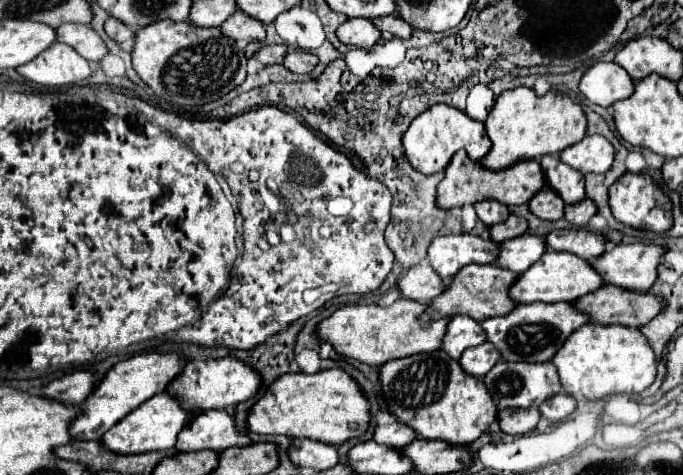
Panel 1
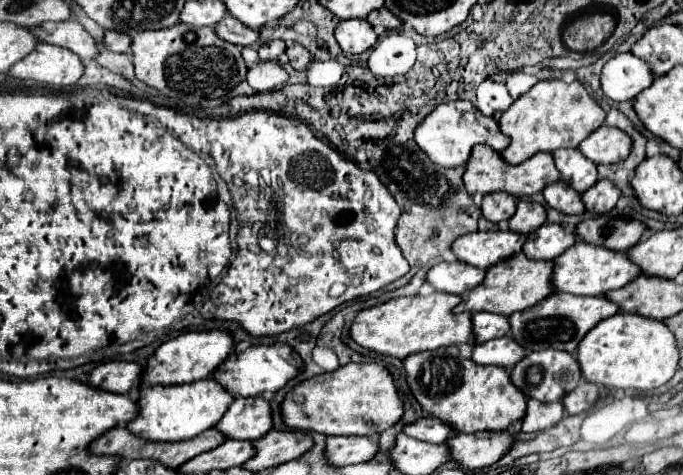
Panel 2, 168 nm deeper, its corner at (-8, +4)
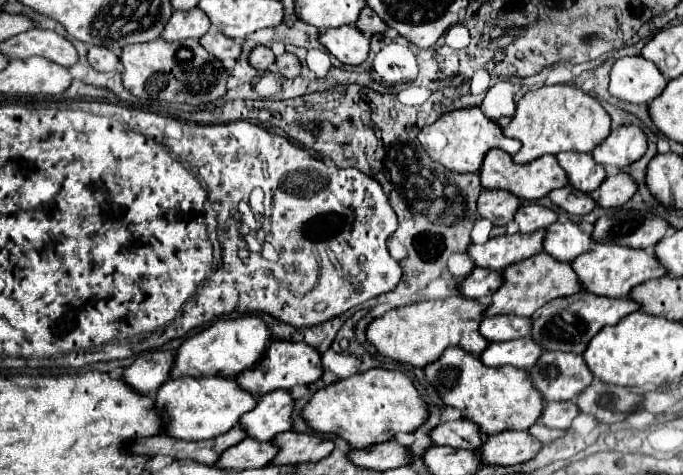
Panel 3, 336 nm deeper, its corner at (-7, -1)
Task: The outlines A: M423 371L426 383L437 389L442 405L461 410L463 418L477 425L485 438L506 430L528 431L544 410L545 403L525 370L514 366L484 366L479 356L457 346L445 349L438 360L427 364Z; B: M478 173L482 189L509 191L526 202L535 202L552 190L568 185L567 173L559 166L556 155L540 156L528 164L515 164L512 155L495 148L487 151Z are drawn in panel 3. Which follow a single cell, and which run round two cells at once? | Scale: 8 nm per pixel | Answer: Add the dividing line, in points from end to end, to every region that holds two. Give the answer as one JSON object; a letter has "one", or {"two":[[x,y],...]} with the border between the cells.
{"A":"one","B":"one"}

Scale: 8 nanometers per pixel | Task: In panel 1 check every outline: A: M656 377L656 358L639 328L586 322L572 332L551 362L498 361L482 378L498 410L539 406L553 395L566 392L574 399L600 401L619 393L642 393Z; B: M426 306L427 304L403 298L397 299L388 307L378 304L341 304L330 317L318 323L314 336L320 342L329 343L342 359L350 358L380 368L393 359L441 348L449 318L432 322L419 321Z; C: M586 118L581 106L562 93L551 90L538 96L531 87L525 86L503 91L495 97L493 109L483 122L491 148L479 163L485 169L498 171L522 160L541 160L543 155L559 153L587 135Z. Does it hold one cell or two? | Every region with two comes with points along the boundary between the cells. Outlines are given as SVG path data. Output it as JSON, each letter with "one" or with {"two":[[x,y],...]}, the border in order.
{"A":{"two":[[551,362],[557,372],[563,391]]},"B":"one","C":"one"}

